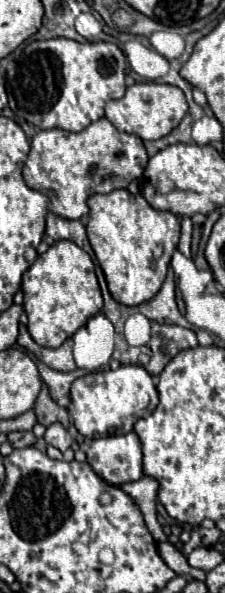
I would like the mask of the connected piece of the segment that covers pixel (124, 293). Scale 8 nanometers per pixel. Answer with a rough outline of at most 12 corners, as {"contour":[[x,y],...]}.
{"contour":[[126,189],[88,199],[88,239],[112,297],[154,299],[176,215]]}

